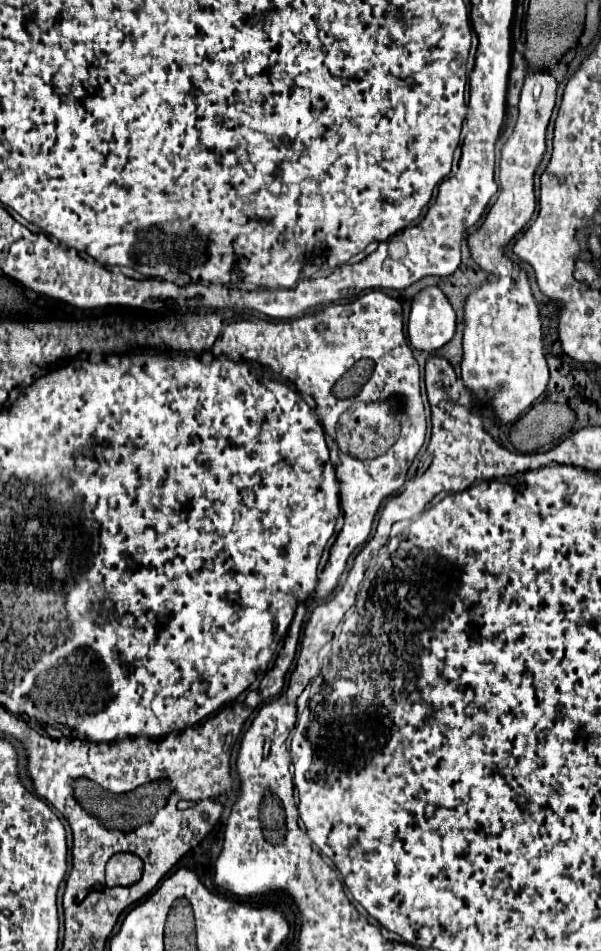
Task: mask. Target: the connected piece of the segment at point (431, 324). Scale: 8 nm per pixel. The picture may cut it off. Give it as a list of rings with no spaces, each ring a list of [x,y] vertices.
[[[438,286],[420,290],[412,298],[408,318],[408,340],[414,348],[434,352],[452,340],[456,314]]]

